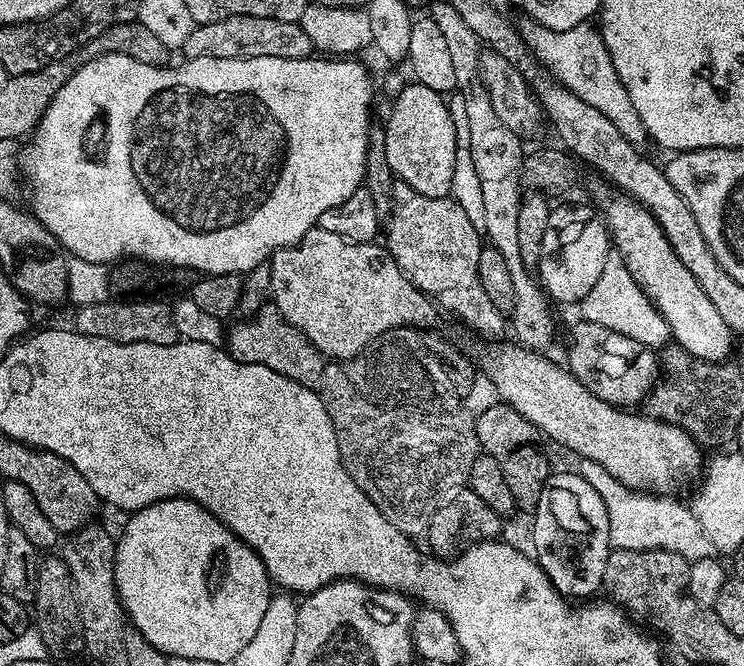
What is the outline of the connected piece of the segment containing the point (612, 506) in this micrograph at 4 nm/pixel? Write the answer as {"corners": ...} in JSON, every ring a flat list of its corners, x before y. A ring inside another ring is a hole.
{"corners":[[589,459,580,460,576,471,587,487,598,491,598,496,605,503,610,521,610,538,615,549,664,549,678,553,689,562,715,555,713,543,689,505,687,507,678,502,670,494,630,488]]}

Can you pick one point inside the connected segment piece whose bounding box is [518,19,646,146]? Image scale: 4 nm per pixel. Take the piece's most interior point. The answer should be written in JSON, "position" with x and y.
{"position":[578,59]}

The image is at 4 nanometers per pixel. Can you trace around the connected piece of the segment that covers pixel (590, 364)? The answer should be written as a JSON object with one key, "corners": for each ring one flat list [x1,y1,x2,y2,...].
{"corners":[[583,318,577,321,568,336,568,371,574,374,574,378,578,378,578,382,582,382,582,386,586,386,586,390,590,390,590,394,602,398,607,404,615,404,625,410,636,406,632,404,643,405,662,376,662,364,657,353,642,342,634,342,634,338,626,338,626,334,618,334,606,326,598,326,598,322]]}

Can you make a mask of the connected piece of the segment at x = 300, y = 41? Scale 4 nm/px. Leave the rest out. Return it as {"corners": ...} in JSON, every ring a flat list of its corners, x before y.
{"corners":[[231,16,218,22,198,24,193,27,190,38,186,38,182,49,189,60,194,58,290,58,307,60,314,49,310,38,299,22,278,22,278,18,254,18,253,16]]}

